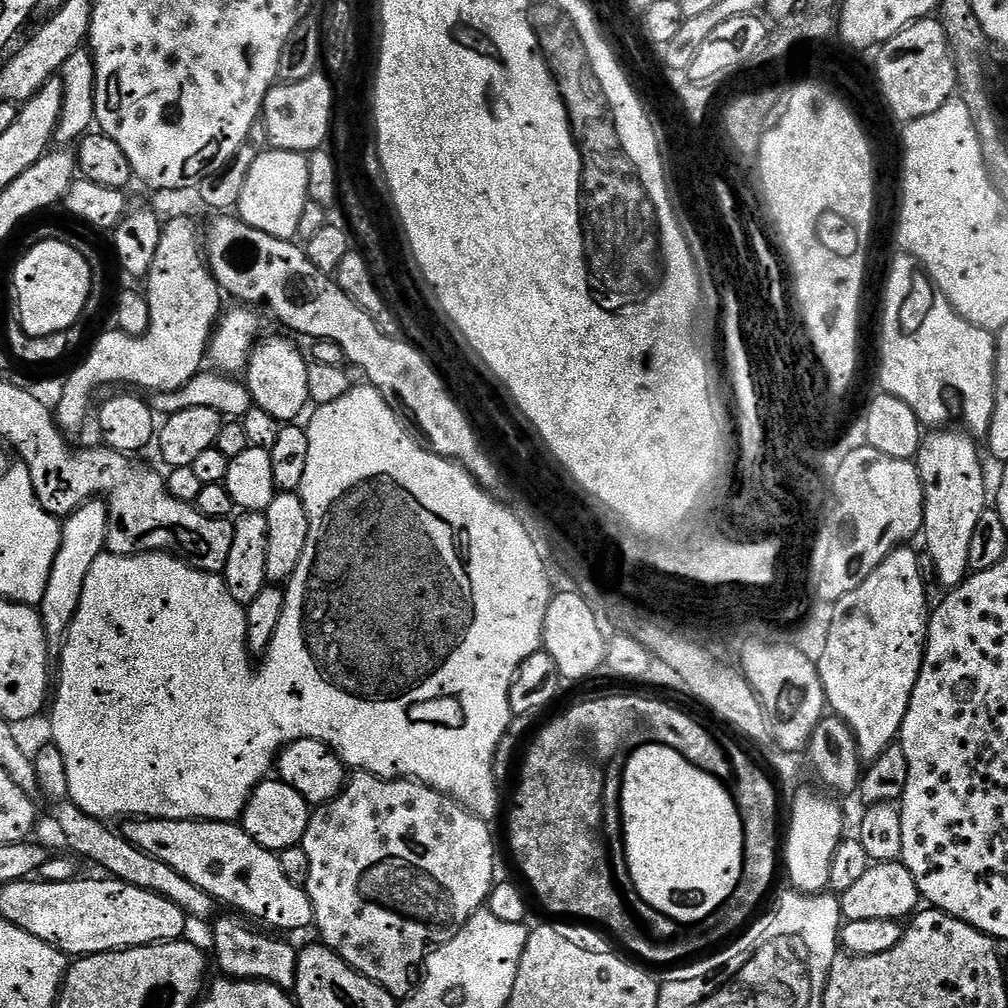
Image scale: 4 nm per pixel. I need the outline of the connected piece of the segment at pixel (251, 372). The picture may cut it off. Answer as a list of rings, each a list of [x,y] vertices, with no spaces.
[[[272,336],[269,340],[261,339],[252,349],[252,357],[248,360],[246,383],[252,396],[253,405],[266,414],[271,414],[281,422],[296,422],[301,418],[304,407],[309,407],[310,394],[310,360],[300,353],[296,344],[283,340],[280,336]]]

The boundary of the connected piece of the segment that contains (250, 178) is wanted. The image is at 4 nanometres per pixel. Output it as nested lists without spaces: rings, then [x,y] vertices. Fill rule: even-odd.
[[[277,148],[260,152],[258,158],[254,158],[254,166],[250,166],[250,174],[246,174],[246,183],[242,186],[239,219],[254,226],[254,230],[262,230],[262,234],[295,241],[298,222],[302,222],[302,210],[306,210],[309,201],[309,182],[310,170],[305,153]]]

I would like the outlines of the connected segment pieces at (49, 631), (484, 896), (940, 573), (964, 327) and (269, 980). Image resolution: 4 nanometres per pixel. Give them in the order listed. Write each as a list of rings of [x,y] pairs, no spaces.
[[[93,498],[81,504],[66,517],[60,530],[60,545],[58,554],[50,566],[50,578],[46,582],[46,590],[42,594],[38,611],[42,618],[42,626],[46,634],[49,657],[59,657],[64,649],[64,642],[68,639],[68,631],[74,622],[74,614],[78,614],[78,606],[82,602],[82,590],[86,586],[86,574],[90,574],[90,566],[98,557],[105,555],[108,546],[108,505],[103,499]]]
[[[353,771],[339,796],[319,805],[309,815],[306,834],[302,841],[306,858],[310,858],[306,891],[314,906],[314,928],[315,931],[320,931],[319,939],[337,952],[350,967],[373,980],[375,984],[381,984],[392,996],[411,996],[418,983],[418,973],[424,961],[428,959],[428,953],[450,942],[450,938],[454,938],[466,926],[468,919],[488,903],[488,895],[492,893],[492,886],[498,880],[496,844],[492,841],[492,832],[488,828],[491,828],[489,821],[481,820],[457,800],[451,800],[446,794],[420,783],[415,778],[385,778],[369,772]]]
[[[936,430],[933,436],[925,435],[920,445],[920,453],[915,458],[915,465],[920,472],[920,481],[924,487],[924,527],[922,541],[932,555],[932,564],[936,567],[936,576],[945,584],[945,589],[957,588],[969,575],[970,537],[978,518],[982,518],[984,509],[990,504],[990,488],[984,485],[984,464],[980,461],[980,452],[976,449],[977,441],[965,431]]]
[[[899,254],[892,260],[892,269],[888,272],[888,281],[884,284],[884,325],[880,328],[880,384],[887,395],[894,398],[902,398],[910,410],[919,418],[921,425],[936,424],[932,426],[948,426],[951,420],[961,420],[963,427],[973,437],[984,438],[988,435],[988,427],[992,421],[992,415],[996,409],[996,336],[984,328],[974,326],[966,322],[952,309],[949,300],[940,293],[935,282],[928,277],[921,264],[914,257],[907,254]]]
[[[221,915],[211,925],[211,927],[213,926],[212,948],[216,951],[215,967],[217,964],[224,971],[221,973],[225,977],[234,980],[260,980],[263,984],[273,984],[285,990],[295,989],[296,967],[298,966],[297,945],[287,944],[286,941],[279,940],[279,938],[284,938],[276,934],[269,934],[267,931],[264,931],[265,933],[255,932],[254,929],[240,924],[239,915],[228,915],[232,916],[222,917],[223,915]]]

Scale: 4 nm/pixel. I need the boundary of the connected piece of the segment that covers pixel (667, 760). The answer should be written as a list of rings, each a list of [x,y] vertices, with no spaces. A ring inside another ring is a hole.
[[[641,744],[627,757],[628,764],[623,765],[624,778],[620,782],[620,799],[618,801],[618,816],[622,821],[622,839],[624,842],[624,853],[630,861],[631,883],[640,884],[640,896],[648,900],[652,908],[664,908],[668,916],[680,916],[684,924],[696,924],[707,916],[712,916],[725,903],[731,901],[734,890],[744,873],[744,831],[740,821],[740,811],[736,808],[733,793],[724,789],[725,781],[718,776],[706,774],[698,766],[686,762],[678,750],[670,750],[665,744]]]

